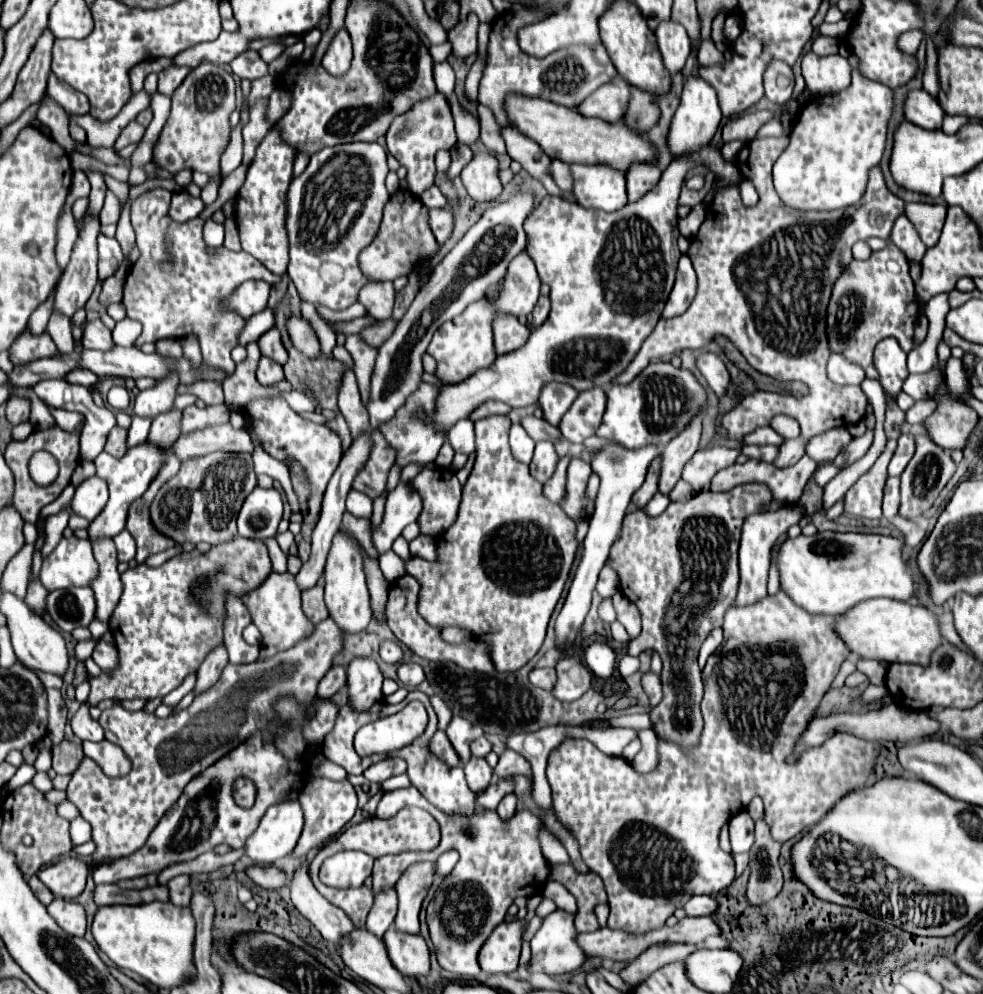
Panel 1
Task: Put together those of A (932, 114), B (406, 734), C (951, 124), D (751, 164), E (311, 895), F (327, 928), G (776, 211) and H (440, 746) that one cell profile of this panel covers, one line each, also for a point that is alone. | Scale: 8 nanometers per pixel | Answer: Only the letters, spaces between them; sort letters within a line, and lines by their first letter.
A
B
C
D G
E F
H

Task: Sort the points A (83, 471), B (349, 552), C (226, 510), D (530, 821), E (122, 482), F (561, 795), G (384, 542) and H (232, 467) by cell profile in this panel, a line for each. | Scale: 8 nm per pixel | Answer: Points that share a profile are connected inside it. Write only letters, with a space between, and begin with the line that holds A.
A
B
C H
D
E
F
G

